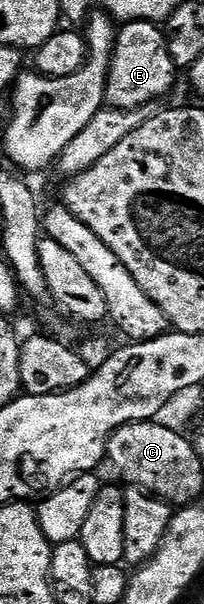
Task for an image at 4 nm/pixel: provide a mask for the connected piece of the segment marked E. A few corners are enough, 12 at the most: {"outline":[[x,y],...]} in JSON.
{"outline":[[120,25],[105,104],[157,102],[179,76],[165,29]]}

